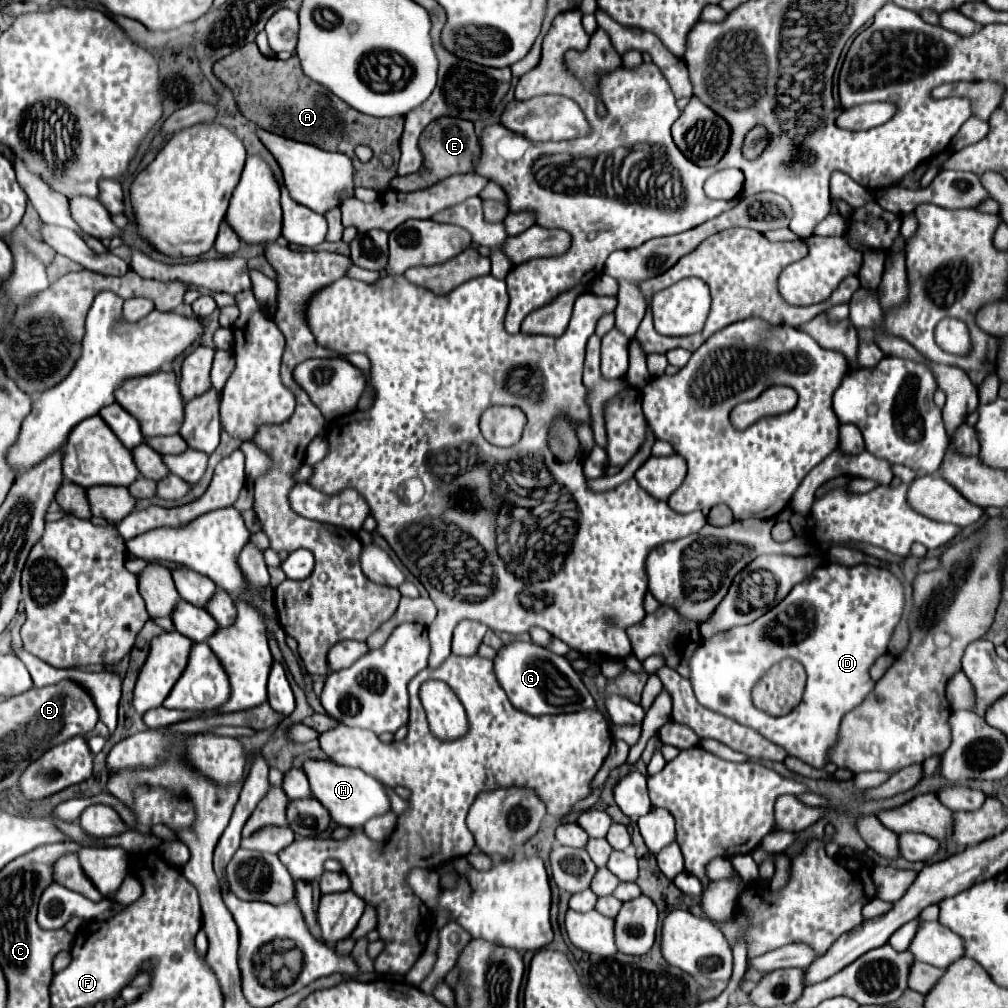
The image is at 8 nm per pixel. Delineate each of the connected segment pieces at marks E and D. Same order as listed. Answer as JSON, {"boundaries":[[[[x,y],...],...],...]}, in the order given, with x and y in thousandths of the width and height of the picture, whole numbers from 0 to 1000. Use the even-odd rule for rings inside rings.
{"boundaries":[[[[438,116],[433,122],[427,122],[421,132],[417,134],[417,148],[421,152],[421,166],[409,174],[401,174],[401,176],[391,176],[387,186],[391,189],[417,189],[423,186],[429,186],[440,178],[444,178],[446,174],[454,174],[454,172],[470,172],[472,162],[476,158],[476,142],[474,136],[470,132],[470,124],[466,120],[460,118],[444,118]]],[[[817,559],[806,568],[806,572],[790,580],[778,596],[774,596],[754,614],[736,622],[726,622],[698,636],[685,654],[685,678],[688,682],[690,693],[698,701],[750,723],[760,733],[778,741],[782,749],[788,749],[798,757],[815,763],[821,757],[821,747],[825,745],[825,741],[829,741],[833,733],[835,711],[845,705],[845,701],[851,701],[865,688],[865,682],[869,678],[863,672],[863,662],[873,650],[881,646],[883,632],[891,622],[895,608],[897,578],[893,576],[893,572],[885,570],[885,566],[861,559],[853,559],[847,563]],[[778,652],[786,652],[798,660],[802,678],[796,691],[796,701],[790,701],[784,709],[768,711],[746,697],[746,684]]]]}

